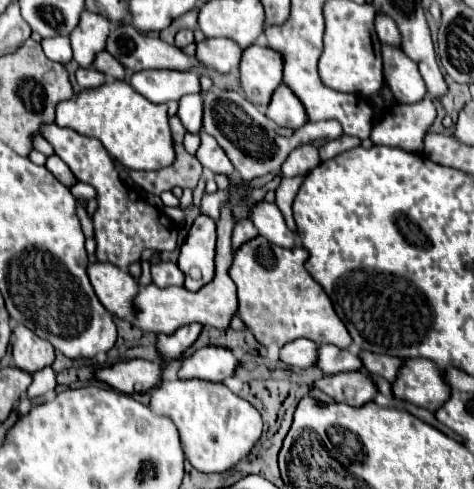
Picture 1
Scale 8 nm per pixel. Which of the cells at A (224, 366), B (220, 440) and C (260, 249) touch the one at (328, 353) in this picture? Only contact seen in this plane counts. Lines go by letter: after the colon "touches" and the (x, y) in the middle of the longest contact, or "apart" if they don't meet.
A: apart
B: apart
C: touches (335, 345)

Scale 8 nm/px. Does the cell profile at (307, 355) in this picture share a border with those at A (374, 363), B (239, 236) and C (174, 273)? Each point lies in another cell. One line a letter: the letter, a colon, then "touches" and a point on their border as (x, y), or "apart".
A: apart
B: apart
C: apart

